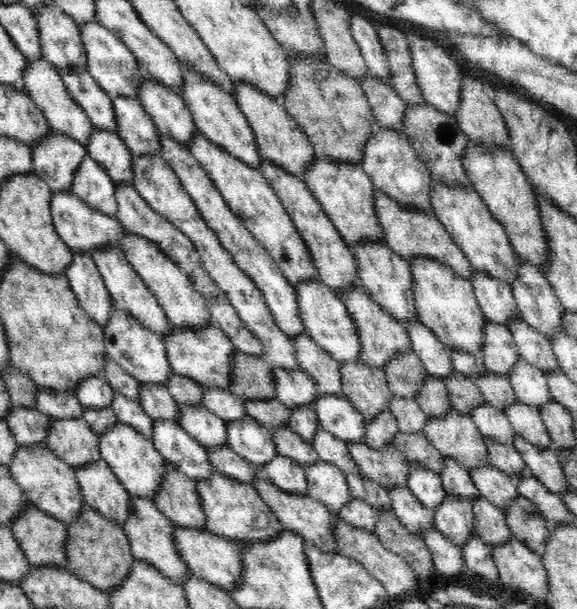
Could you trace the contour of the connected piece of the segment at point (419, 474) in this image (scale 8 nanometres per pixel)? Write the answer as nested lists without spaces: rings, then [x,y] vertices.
[[[410,463],[407,484],[418,501],[428,509],[436,510],[444,502],[447,494],[439,474],[417,463]]]

